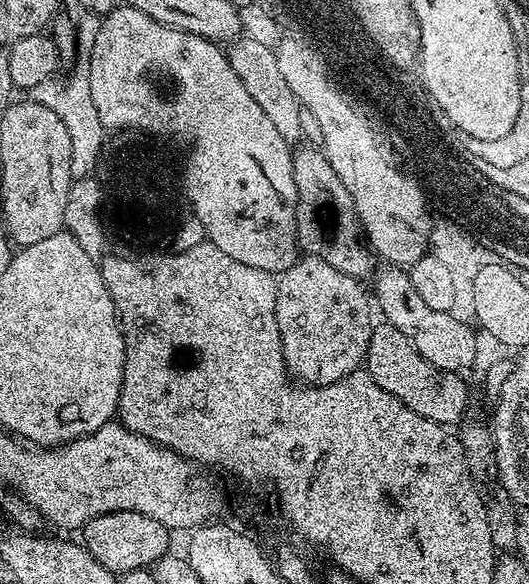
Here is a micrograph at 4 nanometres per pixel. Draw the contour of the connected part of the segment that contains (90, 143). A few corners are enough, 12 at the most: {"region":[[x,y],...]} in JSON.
{"region":[[87,66],[29,92],[62,117],[71,173],[90,177],[107,128],[93,103]]}

